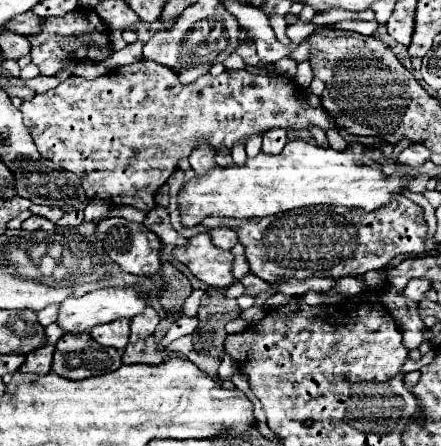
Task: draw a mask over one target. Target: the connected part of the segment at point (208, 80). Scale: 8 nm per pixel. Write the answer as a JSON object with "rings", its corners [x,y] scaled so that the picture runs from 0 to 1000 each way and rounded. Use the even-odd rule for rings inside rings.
{"rings":[[[315,135],[215,179],[161,170],[129,197],[52,229],[43,247],[88,345],[129,377],[175,390],[202,448],[234,448],[256,462],[306,462],[320,475],[338,475],[351,466],[356,426],[401,381],[401,363],[429,354],[451,318],[474,318],[483,332],[501,323],[528,332],[537,314],[560,314],[569,300],[615,287],[701,287],[701,278],[719,278],[732,291],[764,287],[755,260],[732,242],[692,242],[678,206],[664,175],[578,170],[560,157],[510,157],[497,170],[469,166],[442,188],[410,193],[401,161],[342,135]]]}

